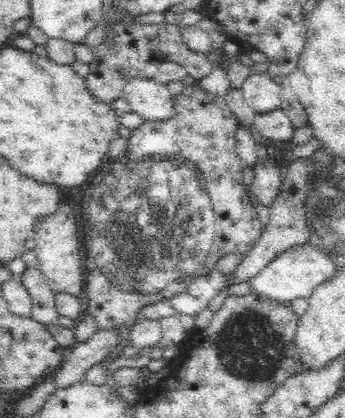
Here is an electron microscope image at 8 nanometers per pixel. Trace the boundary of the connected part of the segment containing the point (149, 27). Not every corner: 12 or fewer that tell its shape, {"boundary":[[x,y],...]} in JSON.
{"boundary":[[120,21],[93,49],[84,78],[109,105],[165,60],[156,24]]}

